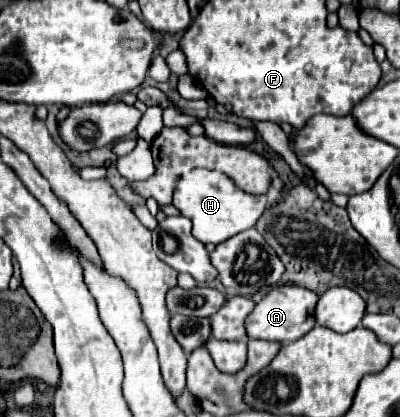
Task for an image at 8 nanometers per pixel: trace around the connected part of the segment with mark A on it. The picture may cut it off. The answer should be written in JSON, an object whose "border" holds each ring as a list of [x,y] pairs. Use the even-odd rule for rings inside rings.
{"border":[[[283,285],[267,293],[255,309],[247,315],[245,329],[247,329],[247,339],[265,339],[265,341],[277,341],[277,343],[291,343],[303,337],[307,331],[315,327],[315,317],[313,309],[317,303],[317,295],[305,287],[295,287],[295,285]]]}

